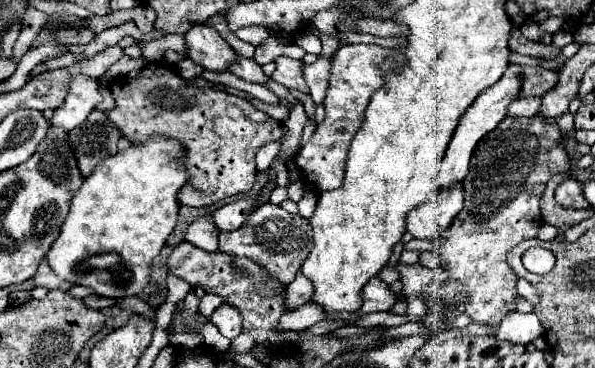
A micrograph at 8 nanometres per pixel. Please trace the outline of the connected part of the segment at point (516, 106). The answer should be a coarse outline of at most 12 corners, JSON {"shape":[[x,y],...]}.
{"shape":[[539,97],[515,99],[507,117],[533,117],[539,111]]}

